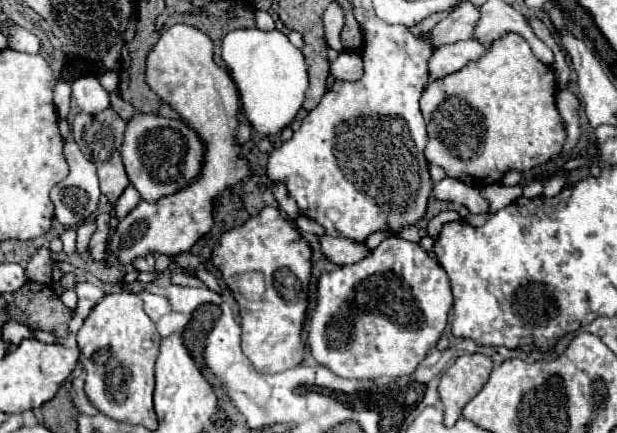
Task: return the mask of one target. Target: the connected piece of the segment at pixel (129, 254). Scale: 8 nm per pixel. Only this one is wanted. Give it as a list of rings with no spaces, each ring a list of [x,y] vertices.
[[[173,25],[167,29],[159,41],[155,43],[153,51],[147,57],[147,85],[165,101],[169,103],[205,141],[205,161],[203,161],[203,171],[197,181],[181,189],[179,193],[171,197],[163,197],[155,203],[141,201],[127,217],[123,217],[113,231],[109,239],[109,253],[115,255],[115,259],[123,265],[131,265],[135,259],[145,257],[145,255],[177,255],[185,253],[193,247],[193,243],[203,237],[205,233],[211,231],[213,227],[213,201],[215,197],[225,189],[241,181],[245,175],[249,175],[249,165],[245,159],[239,157],[241,147],[233,143],[233,133],[237,127],[237,113],[239,113],[239,93],[235,89],[233,79],[229,73],[221,67],[215,65],[213,61],[213,43],[211,39],[201,33],[199,29],[191,25]]]

